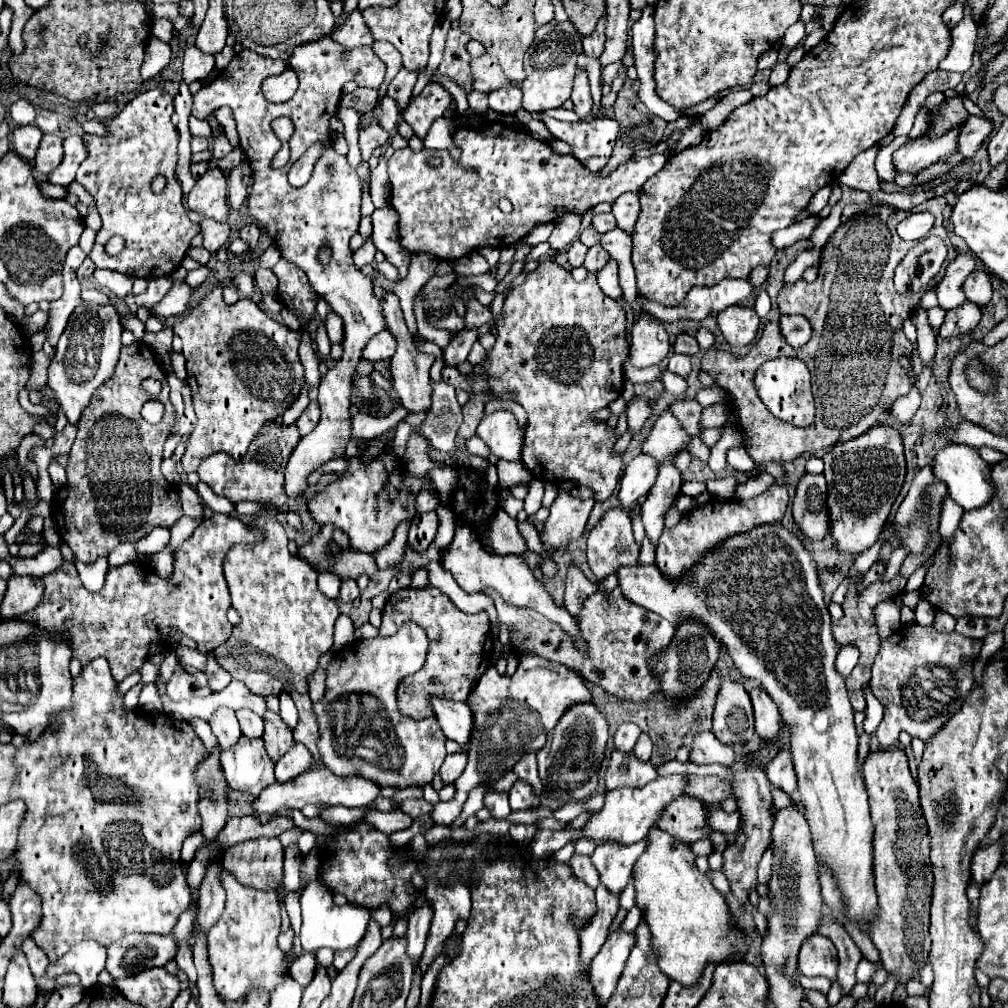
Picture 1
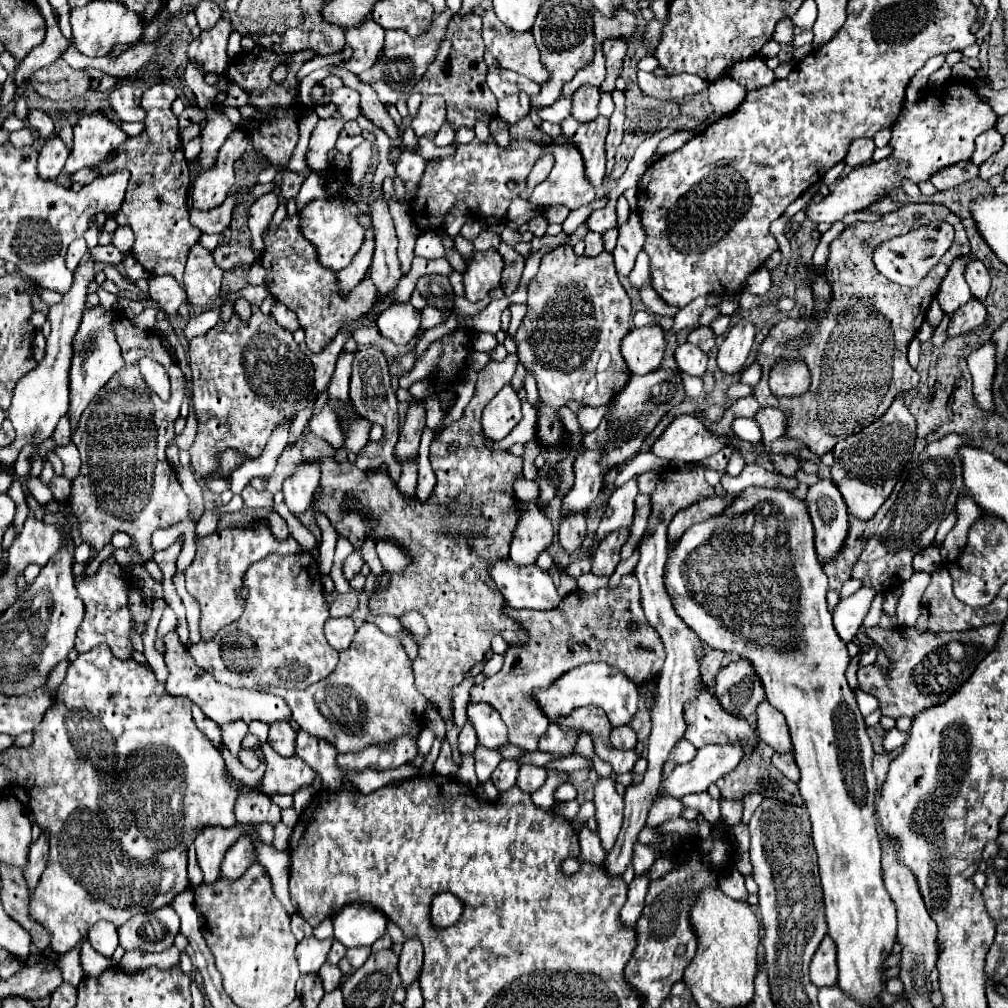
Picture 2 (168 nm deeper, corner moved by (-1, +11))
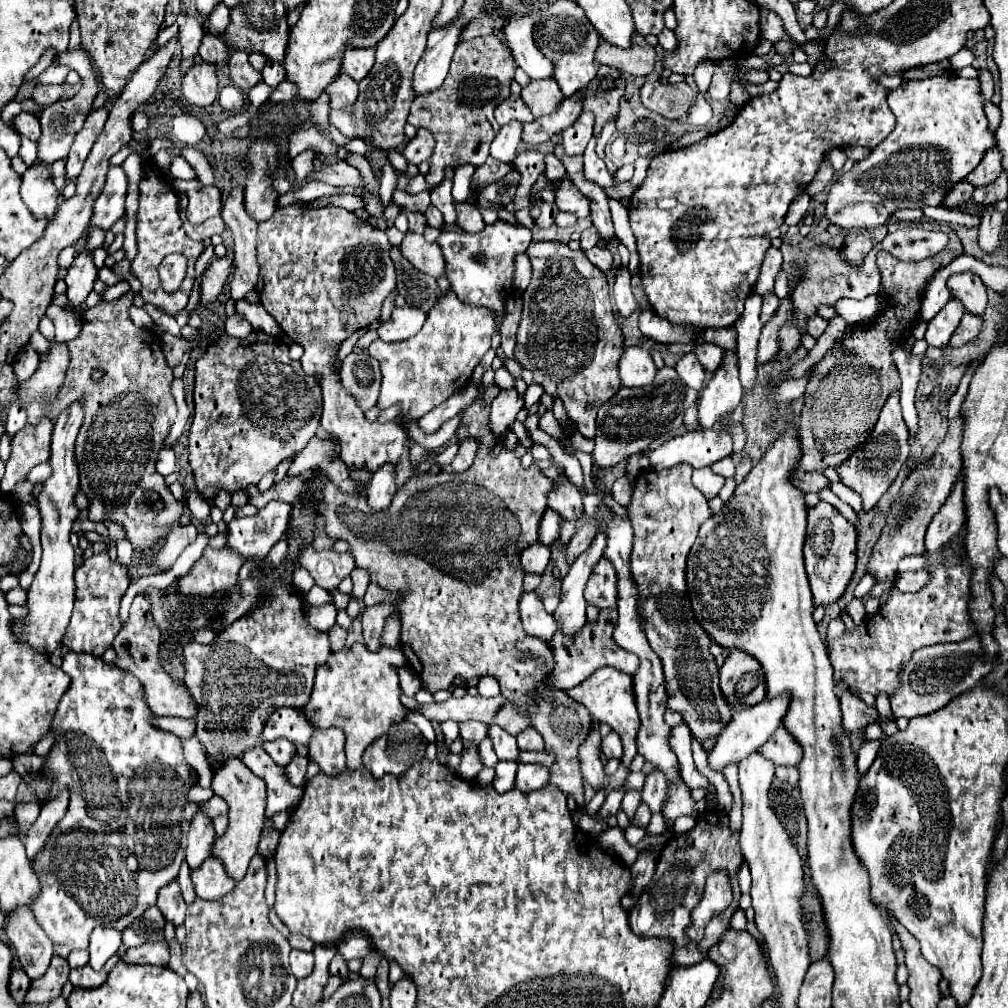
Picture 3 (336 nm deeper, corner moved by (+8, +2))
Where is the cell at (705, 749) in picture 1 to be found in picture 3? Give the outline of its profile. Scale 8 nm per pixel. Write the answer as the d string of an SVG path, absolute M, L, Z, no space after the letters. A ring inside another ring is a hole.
M653 772L647 776L643 786L643 802L651 808L651 812L661 812L667 802L667 778L663 774Z

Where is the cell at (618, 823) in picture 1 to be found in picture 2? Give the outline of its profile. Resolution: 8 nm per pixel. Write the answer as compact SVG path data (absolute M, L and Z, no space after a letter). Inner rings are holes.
M724 743L724 745L706 745L698 749L696 757L690 763L676 767L670 777L662 781L662 795L670 797L684 797L690 793L702 793L708 789L710 783L718 781L744 757L744 743Z

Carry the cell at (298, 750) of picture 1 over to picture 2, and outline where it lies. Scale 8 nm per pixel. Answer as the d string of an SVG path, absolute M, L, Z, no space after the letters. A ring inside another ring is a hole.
M298 731L296 755L304 759L314 771L318 771L322 789L336 791L342 787L342 779L346 777L346 773L336 763L338 751L332 743L306 731Z

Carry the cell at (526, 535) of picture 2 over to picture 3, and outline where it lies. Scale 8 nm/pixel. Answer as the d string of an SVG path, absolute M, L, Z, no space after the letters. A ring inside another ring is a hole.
M535 542L531 546L527 546L527 550L523 550L523 554L519 554L519 562L523 566L525 572L533 572L533 574L543 574L547 564L549 564L549 546Z

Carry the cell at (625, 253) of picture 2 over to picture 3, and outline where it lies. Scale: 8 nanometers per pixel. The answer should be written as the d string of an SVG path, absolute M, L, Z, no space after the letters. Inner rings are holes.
M619 266L615 270L615 286L613 286L613 296L615 296L615 304L617 304L617 310L621 316L629 316L637 304L635 304L635 298L631 294L631 286L629 286L629 270Z

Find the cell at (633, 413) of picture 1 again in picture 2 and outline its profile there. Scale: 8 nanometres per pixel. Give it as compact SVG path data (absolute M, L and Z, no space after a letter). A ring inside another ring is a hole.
M658 369L642 377L632 375L628 385L614 397L612 409L604 415L600 427L592 433L586 433L582 439L582 451L574 461L574 475L576 475L574 487L564 497L562 517L576 511L586 513L594 503L594 499L598 497L604 485L604 477L610 473L610 469L634 457L634 453L638 453L640 445L654 431L660 419L668 411L672 411L674 405L680 405L684 399L686 399L686 391L680 379L680 371L676 369Z

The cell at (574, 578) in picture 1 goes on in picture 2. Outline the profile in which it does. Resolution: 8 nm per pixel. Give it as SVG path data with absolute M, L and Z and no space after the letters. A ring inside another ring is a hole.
M570 513L564 517L560 529L558 529L558 539L560 545L566 551L576 551L586 537L586 517L584 513Z

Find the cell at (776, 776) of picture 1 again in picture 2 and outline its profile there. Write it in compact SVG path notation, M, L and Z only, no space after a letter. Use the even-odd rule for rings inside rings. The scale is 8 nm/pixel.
M774 753L772 755L772 765L776 769L780 769L788 779L792 779L792 781L800 779L800 771L798 771L798 765L796 765L792 753Z

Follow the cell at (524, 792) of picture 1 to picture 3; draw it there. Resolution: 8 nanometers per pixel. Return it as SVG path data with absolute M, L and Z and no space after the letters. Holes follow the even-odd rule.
M527 764L527 766L519 766L517 770L517 778L515 778L515 788L523 790L523 792L531 792L531 790L539 790L547 784L549 780L549 770L545 766L535 766L535 764Z

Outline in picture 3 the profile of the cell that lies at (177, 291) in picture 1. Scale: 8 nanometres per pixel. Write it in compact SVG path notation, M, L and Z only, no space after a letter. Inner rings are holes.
M215 258L211 262L211 266L207 266L207 270L201 274L201 282L199 282L201 296L199 296L197 308L207 308L217 300L217 296L221 294L231 272L233 272L231 258Z

